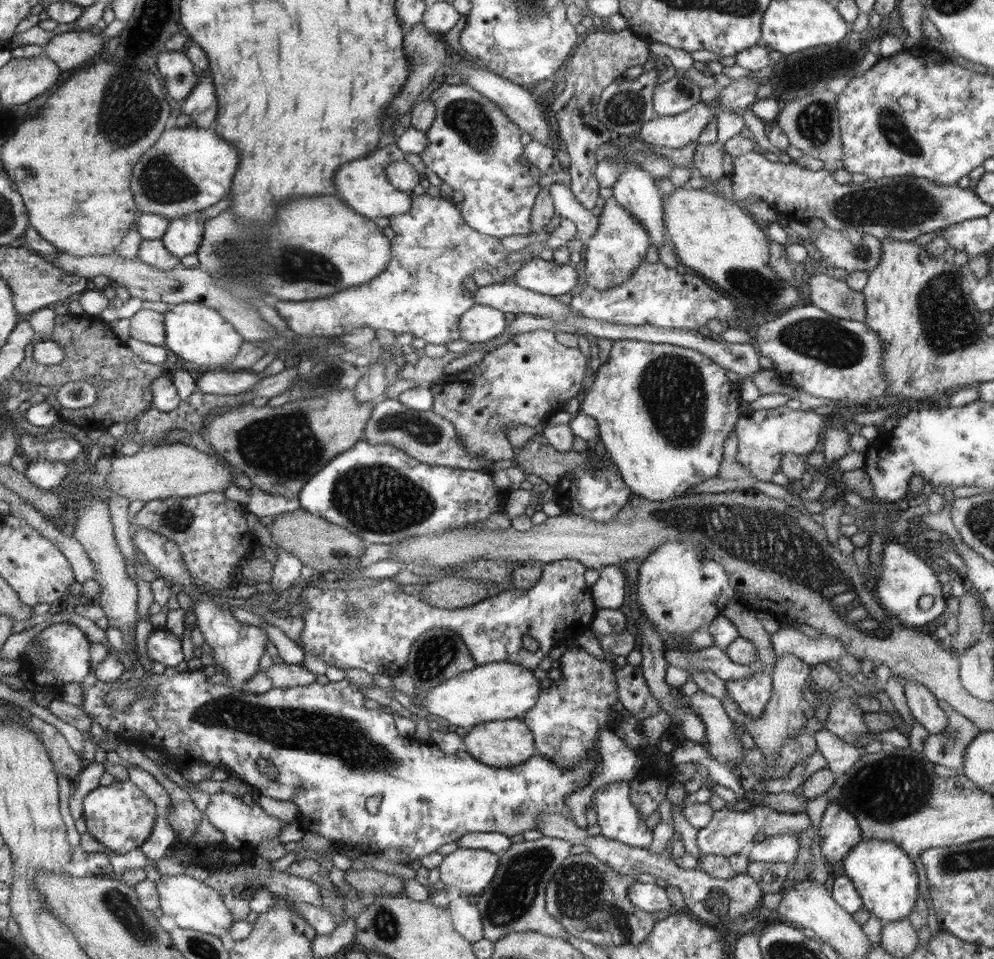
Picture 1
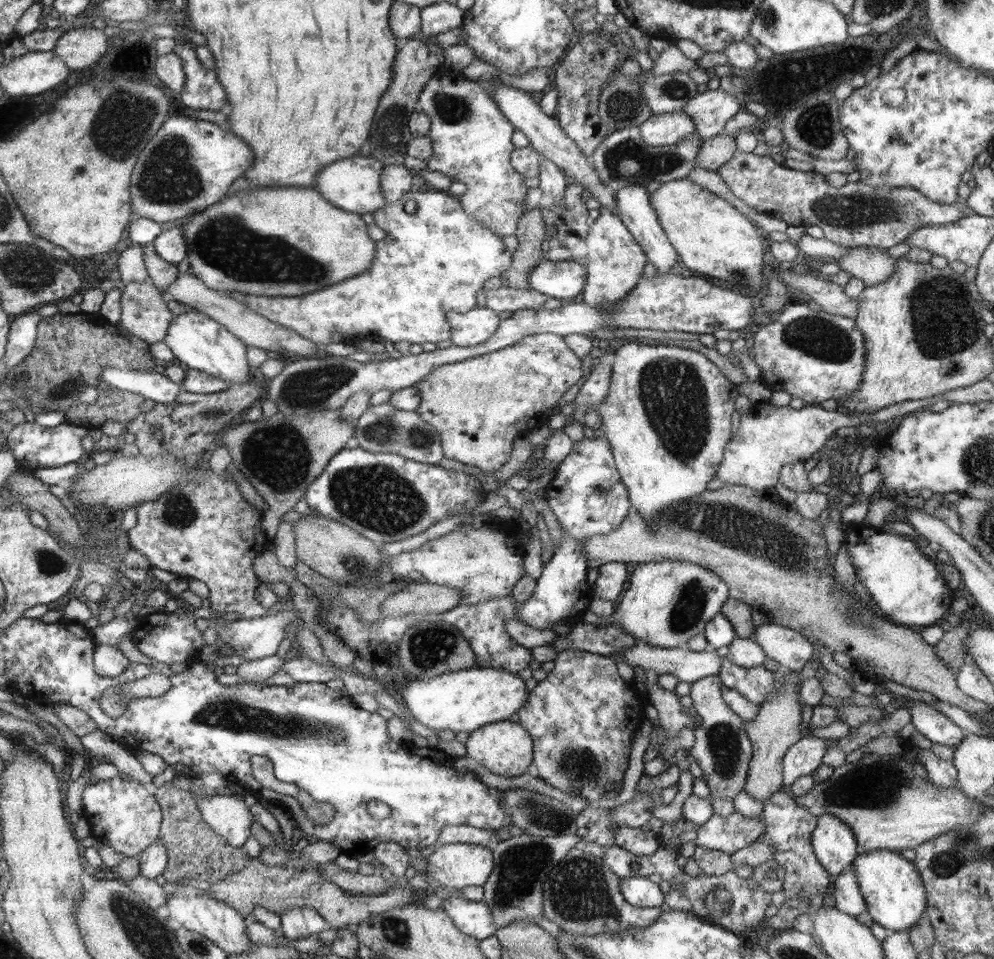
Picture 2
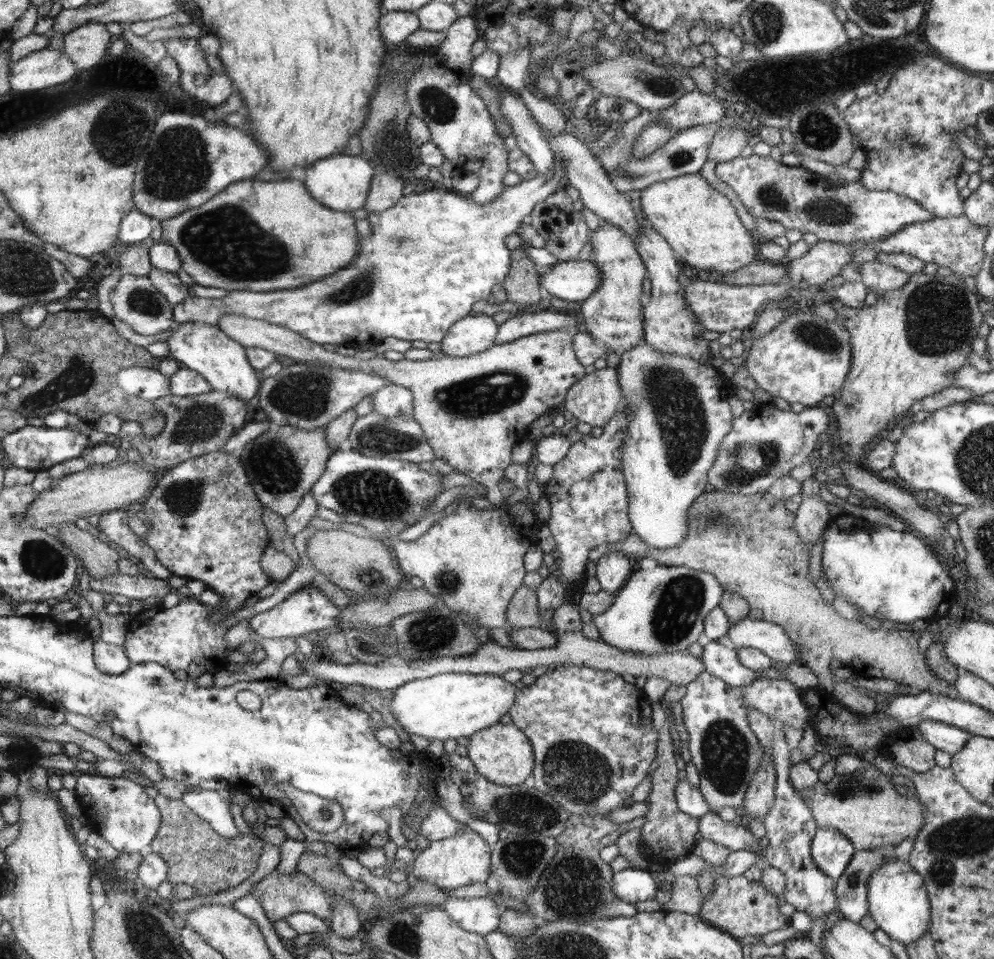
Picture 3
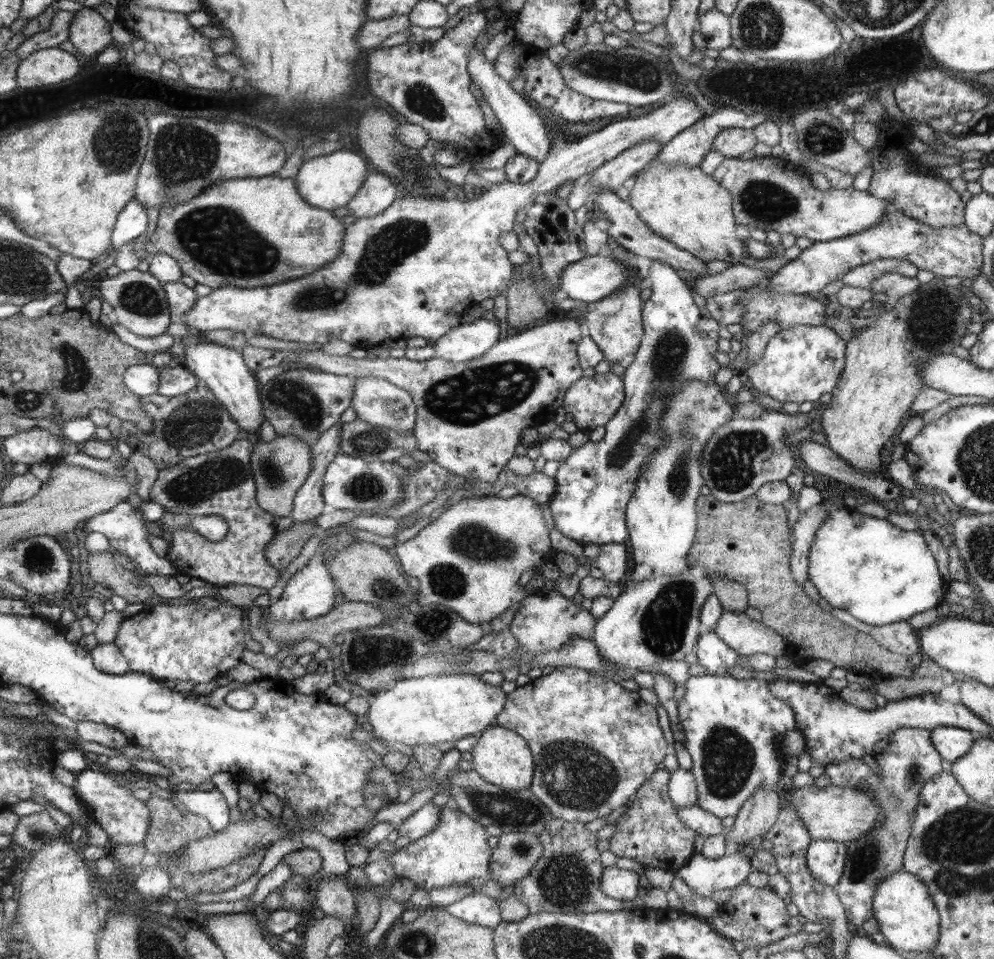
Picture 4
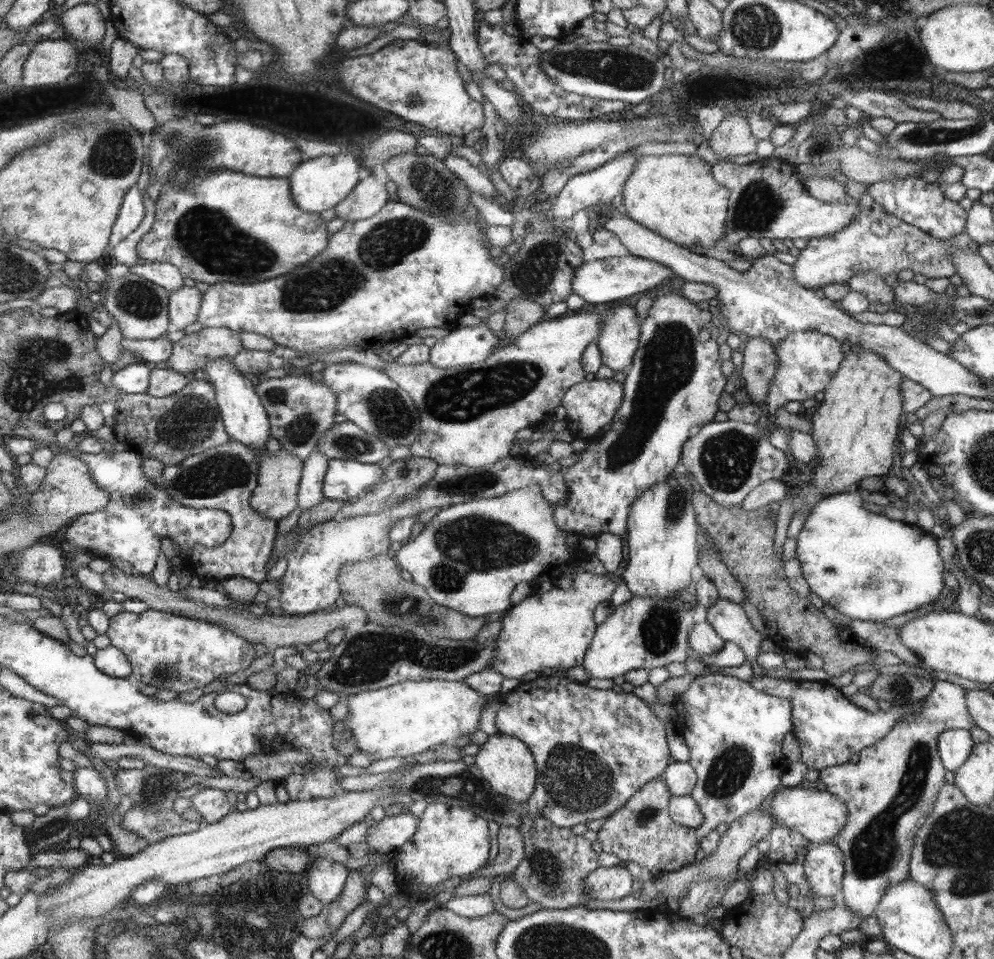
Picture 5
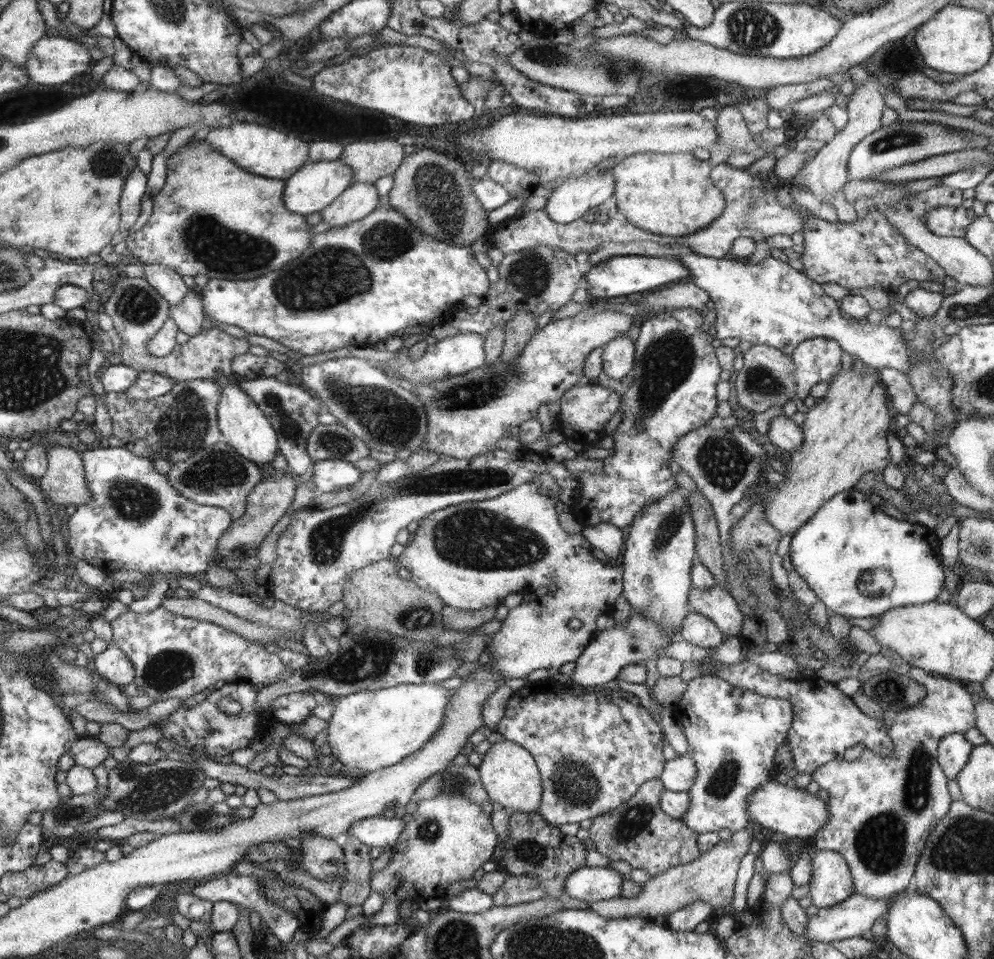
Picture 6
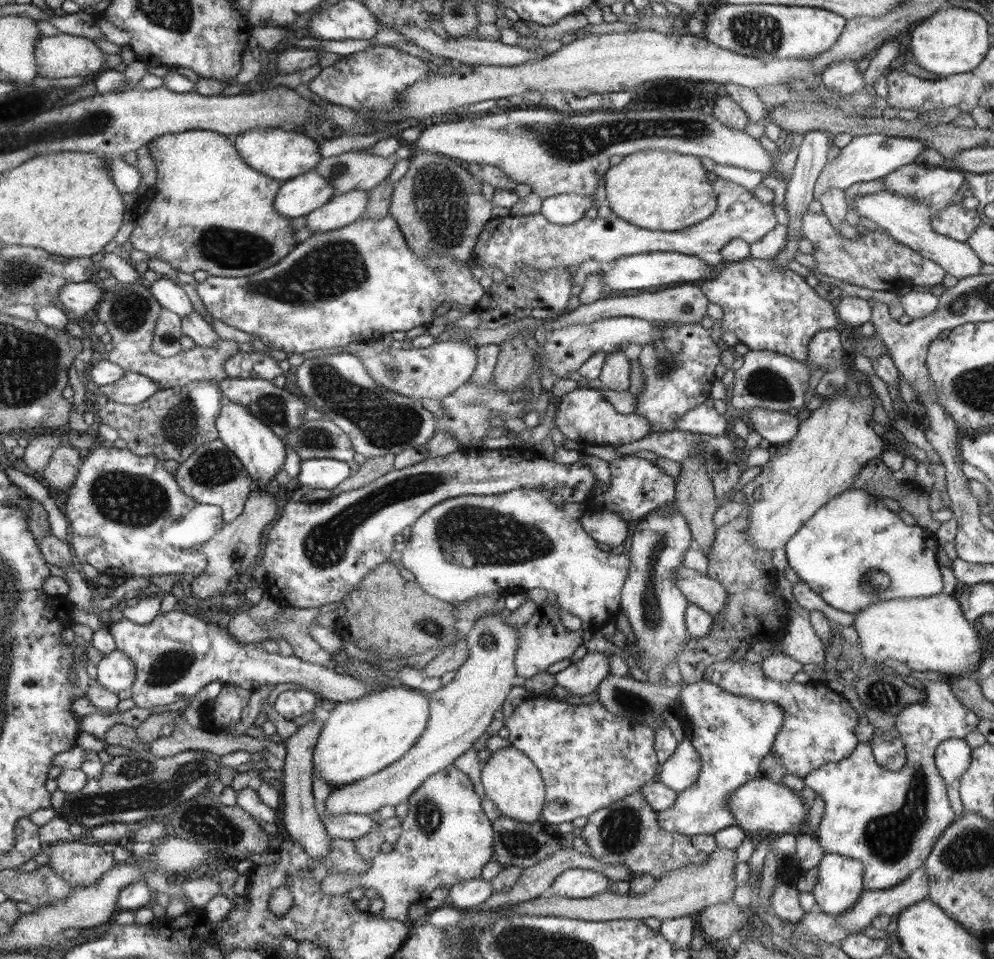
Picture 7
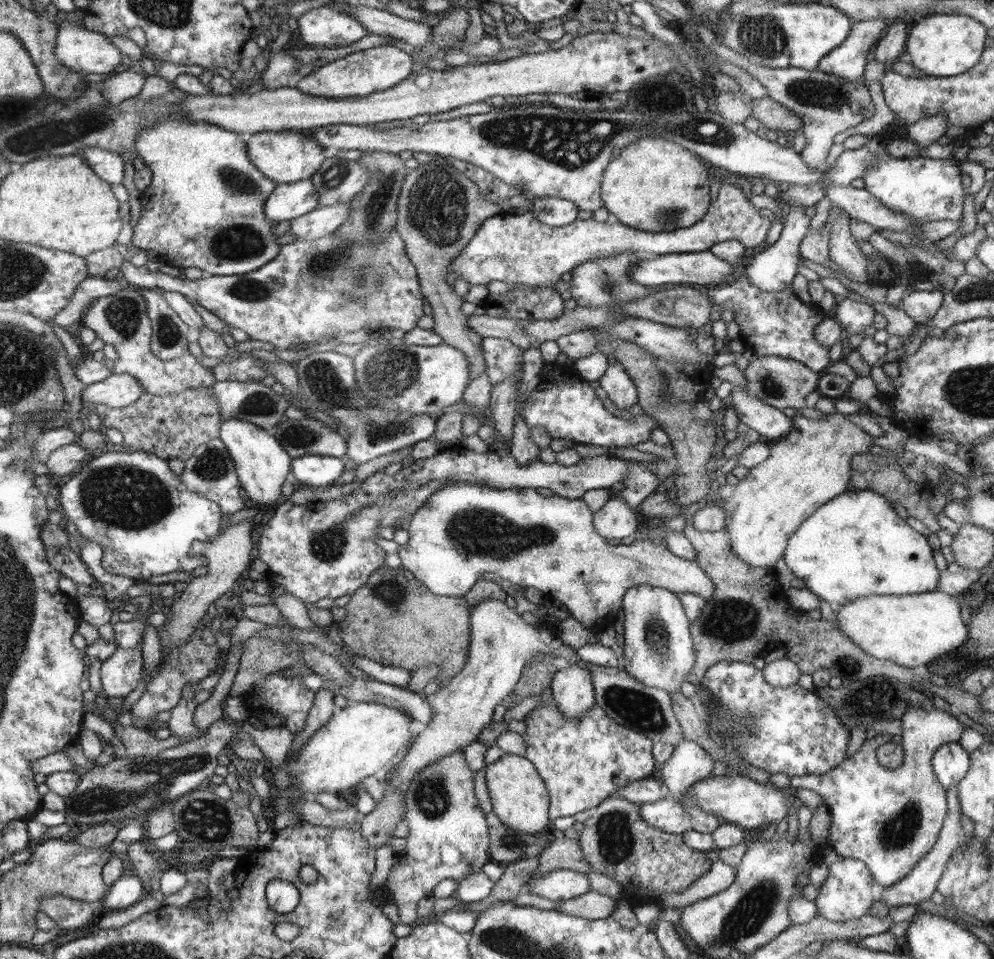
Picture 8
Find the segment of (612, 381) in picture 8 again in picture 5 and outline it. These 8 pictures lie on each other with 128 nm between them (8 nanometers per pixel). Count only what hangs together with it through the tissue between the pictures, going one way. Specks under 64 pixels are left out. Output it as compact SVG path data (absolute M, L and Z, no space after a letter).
M630 304L607 305L607 309L600 310L604 316L604 326L596 343L604 366L615 372L626 371L634 362L635 352L639 350L641 321L634 307Z

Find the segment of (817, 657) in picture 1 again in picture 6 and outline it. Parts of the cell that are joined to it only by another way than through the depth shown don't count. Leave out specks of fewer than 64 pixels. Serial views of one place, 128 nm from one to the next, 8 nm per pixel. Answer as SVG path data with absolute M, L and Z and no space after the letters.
M718 584L714 588L702 590L692 586L690 610L715 621L724 634L732 637L742 635L742 621L745 619L738 601L728 590Z

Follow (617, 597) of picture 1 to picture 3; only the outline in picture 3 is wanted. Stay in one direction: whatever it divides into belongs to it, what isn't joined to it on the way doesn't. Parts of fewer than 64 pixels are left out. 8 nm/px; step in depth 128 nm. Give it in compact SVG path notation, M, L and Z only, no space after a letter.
M621 553L602 556L595 567L595 577L599 580L601 589L614 594L626 584L632 572L629 558Z

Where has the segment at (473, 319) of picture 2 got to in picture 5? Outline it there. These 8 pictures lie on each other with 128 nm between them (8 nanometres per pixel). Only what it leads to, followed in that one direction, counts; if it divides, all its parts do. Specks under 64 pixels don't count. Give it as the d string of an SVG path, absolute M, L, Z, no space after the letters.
M486 323L472 327L458 327L434 343L428 361L438 368L453 369L482 363L499 341Z

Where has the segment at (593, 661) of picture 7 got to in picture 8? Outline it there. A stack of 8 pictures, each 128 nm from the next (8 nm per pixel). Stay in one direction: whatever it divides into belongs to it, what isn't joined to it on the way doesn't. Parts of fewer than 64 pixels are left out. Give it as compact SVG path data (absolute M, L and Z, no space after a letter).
M572 664L555 672L553 700L567 717L580 717L595 706L595 688L591 669Z

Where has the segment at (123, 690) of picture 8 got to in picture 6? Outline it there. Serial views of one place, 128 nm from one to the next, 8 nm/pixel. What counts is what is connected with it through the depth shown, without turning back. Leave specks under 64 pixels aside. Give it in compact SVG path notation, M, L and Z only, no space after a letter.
M111 644L104 652L94 655L96 674L111 684L124 687L135 680L135 670L126 653Z

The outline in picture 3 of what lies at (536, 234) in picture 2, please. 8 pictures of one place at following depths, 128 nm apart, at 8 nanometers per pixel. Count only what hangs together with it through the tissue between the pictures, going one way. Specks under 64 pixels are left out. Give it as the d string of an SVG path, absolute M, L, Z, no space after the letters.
M523 240L522 245L514 250L510 274L501 285L507 292L508 301L518 302L522 310L536 311L546 305L546 295L540 287L541 269L526 253L526 248L530 246Z

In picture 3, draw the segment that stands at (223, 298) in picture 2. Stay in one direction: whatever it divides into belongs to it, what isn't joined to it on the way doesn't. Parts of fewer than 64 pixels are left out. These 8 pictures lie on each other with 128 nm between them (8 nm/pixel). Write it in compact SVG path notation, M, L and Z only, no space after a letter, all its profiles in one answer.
M234 313L224 314L223 320L217 324L220 330L230 338L239 341L245 348L264 348L278 356L288 356L300 363L324 363L330 367L352 369L352 371L372 371L376 375L390 379L395 385L413 392L413 418L423 426L423 432L435 450L435 458L446 461L456 469L456 473L466 474L476 480L479 485L486 486L485 505L503 506L506 498L498 486L500 479L505 477L504 471L513 464L512 450L518 442L525 441L530 433L530 424L546 414L550 408L556 407L567 396L567 392L578 378L584 376L582 362L578 364L574 346L575 332L570 330L552 330L532 334L510 344L499 344L486 351L467 357L452 357L446 354L435 356L430 360L391 361L387 358L356 359L344 356L335 351L325 350L321 344L300 336L292 329L269 323L265 320L253 319Z

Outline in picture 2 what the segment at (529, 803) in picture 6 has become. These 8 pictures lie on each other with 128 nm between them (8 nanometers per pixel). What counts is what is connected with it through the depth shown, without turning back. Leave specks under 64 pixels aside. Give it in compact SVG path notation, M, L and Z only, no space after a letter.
M509 720L488 723L478 731L471 732L466 740L465 749L466 754L480 766L506 778L518 777L528 772L530 764L534 762L534 738L523 725Z

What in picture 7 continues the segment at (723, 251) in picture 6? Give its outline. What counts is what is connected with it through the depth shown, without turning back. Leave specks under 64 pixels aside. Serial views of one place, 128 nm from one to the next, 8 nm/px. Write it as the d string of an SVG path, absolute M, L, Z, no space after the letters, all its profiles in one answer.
M717 176L714 180L715 192L718 194L719 205L716 208L715 215L710 219L691 226L689 229L682 229L676 232L662 232L656 229L638 228L635 224L630 224L627 220L620 218L618 215L611 213L606 218L596 217L591 219L584 217L574 224L564 226L554 224L549 221L542 213L531 214L528 216L514 216L500 211L496 216L487 221L484 230L474 246L473 259L476 264L481 264L484 275L492 277L493 272L500 268L504 274L504 280L512 278L516 273L523 270L524 264L536 267L538 271L553 270L553 268L564 266L579 266L588 260L594 258L599 262L612 262L620 257L628 255L639 255L653 252L679 252L690 256L698 256L708 263L721 262L722 250L734 239L742 239L750 244L759 242L768 232L772 232L779 226L772 204L760 202L758 197L754 198L744 186L739 182L725 180Z

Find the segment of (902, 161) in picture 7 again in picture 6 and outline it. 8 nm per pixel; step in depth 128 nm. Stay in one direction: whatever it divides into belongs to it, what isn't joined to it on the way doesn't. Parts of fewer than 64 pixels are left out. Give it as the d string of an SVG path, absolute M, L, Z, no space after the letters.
M895 121L891 125L881 126L876 132L872 132L862 142L853 148L848 156L848 170L852 179L866 180L872 179L876 173L899 167L904 164L932 158L948 152L960 152L973 148L970 146L970 135L965 129L957 129L942 123L931 122L904 122Z

